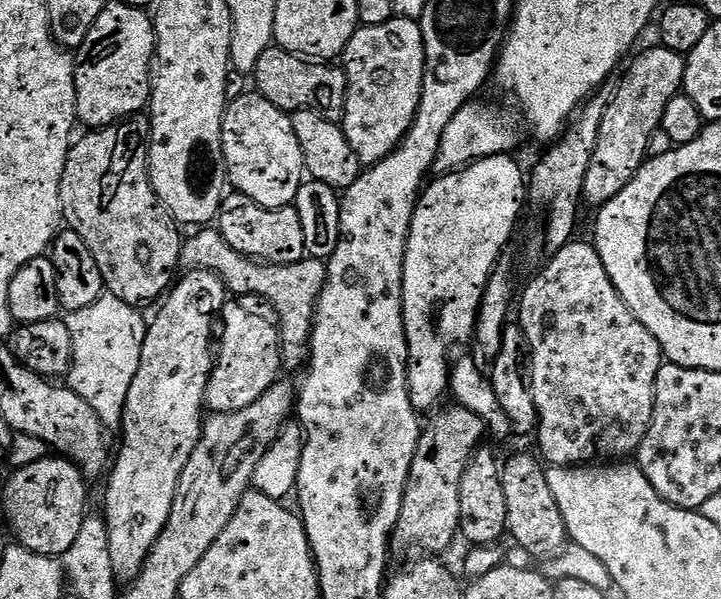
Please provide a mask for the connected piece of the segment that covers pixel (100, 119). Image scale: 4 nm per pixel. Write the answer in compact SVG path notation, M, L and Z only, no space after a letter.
M110 2L106 6L106 10L102 10L102 14L98 14L98 22L94 22L94 26L90 30L90 34L86 34L86 42L75 53L76 61L76 118L81 125L85 124L85 129L95 130L98 128L106 128L110 124L119 124L122 120L127 120L130 116L143 113L149 107L150 97L152 94L152 86L154 83L154 57L156 54L156 26L151 15L147 16L144 8L136 8L130 2L124 4L116 4Z

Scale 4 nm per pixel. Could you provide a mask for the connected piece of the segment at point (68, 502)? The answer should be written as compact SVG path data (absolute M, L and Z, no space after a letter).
M58 454L15 469L4 492L4 510L13 539L39 556L57 559L77 541L88 515L87 477L72 460Z

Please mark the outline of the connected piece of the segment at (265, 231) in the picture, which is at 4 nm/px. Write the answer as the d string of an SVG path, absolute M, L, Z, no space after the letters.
M233 191L225 195L220 204L218 230L238 254L248 256L266 264L293 264L305 259L306 241L302 234L302 218L298 218L295 207L267 208L258 206L254 198L246 198Z

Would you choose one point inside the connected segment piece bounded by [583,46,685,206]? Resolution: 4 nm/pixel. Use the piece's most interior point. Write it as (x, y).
(635, 113)

